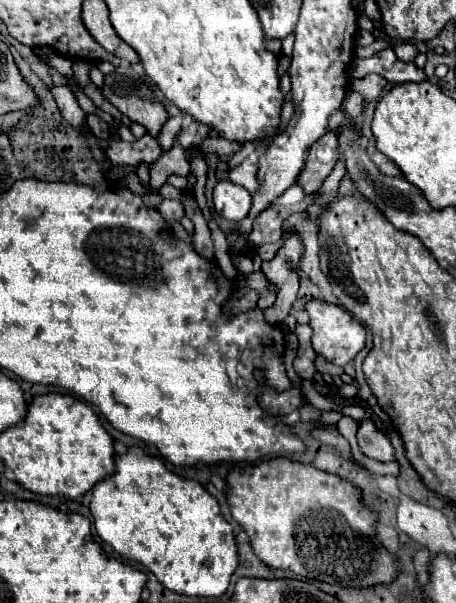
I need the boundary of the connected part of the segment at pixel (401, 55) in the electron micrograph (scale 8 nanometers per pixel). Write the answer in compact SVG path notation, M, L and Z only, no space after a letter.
M396 43L396 45L394 45L394 53L396 53L396 57L398 57L400 61L404 61L404 63L414 61L416 55L418 55L416 47L410 45L410 43Z

